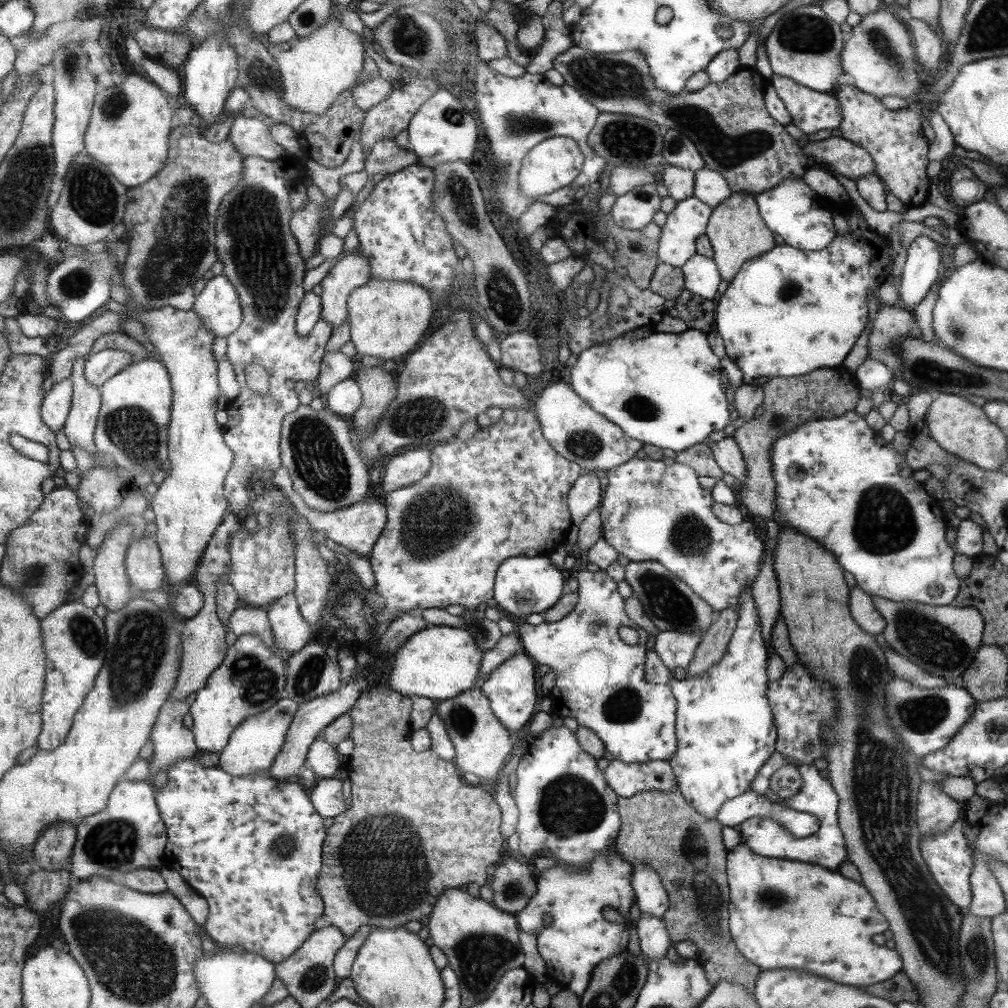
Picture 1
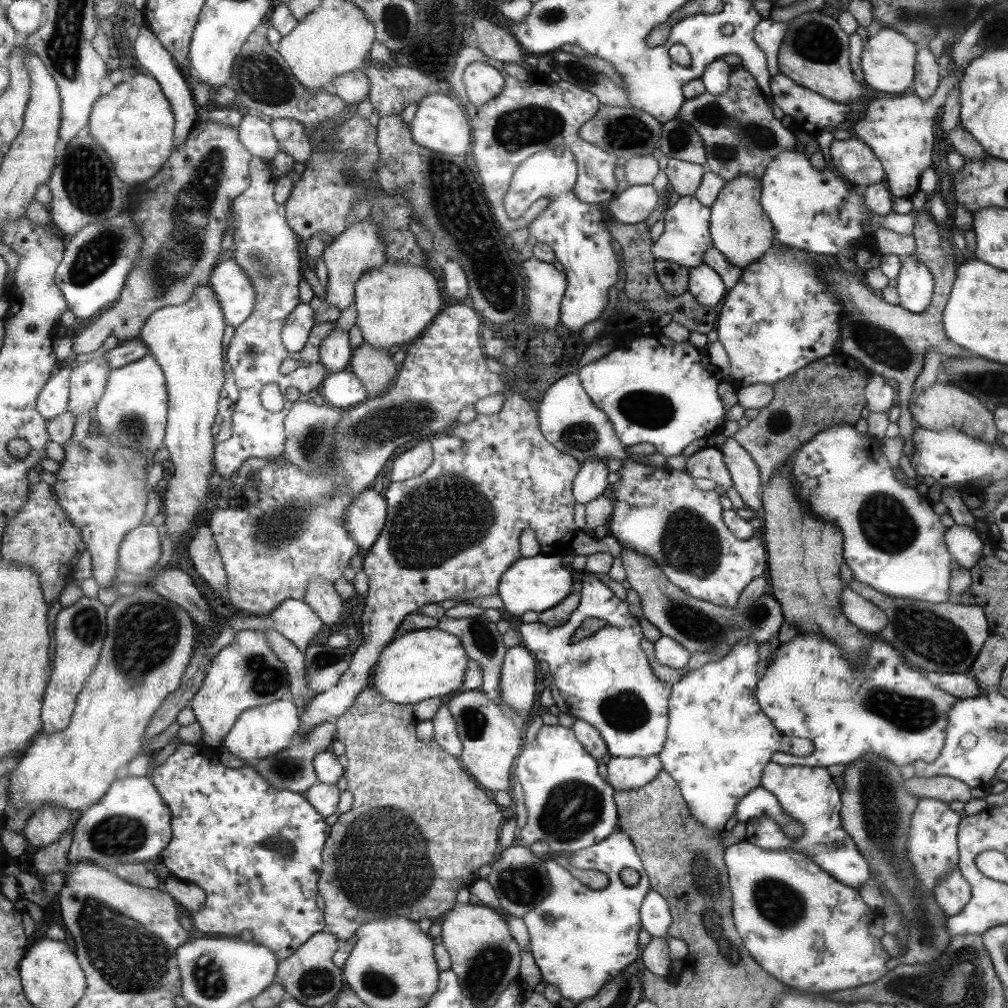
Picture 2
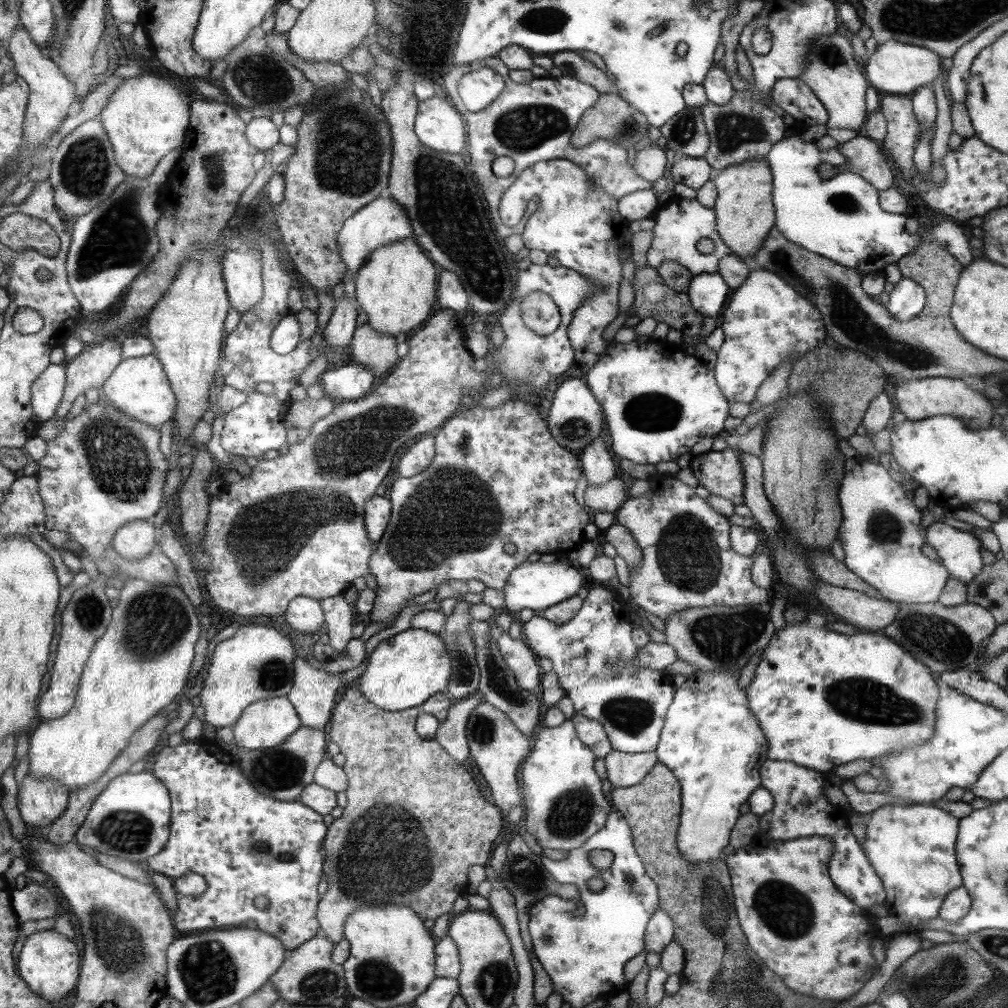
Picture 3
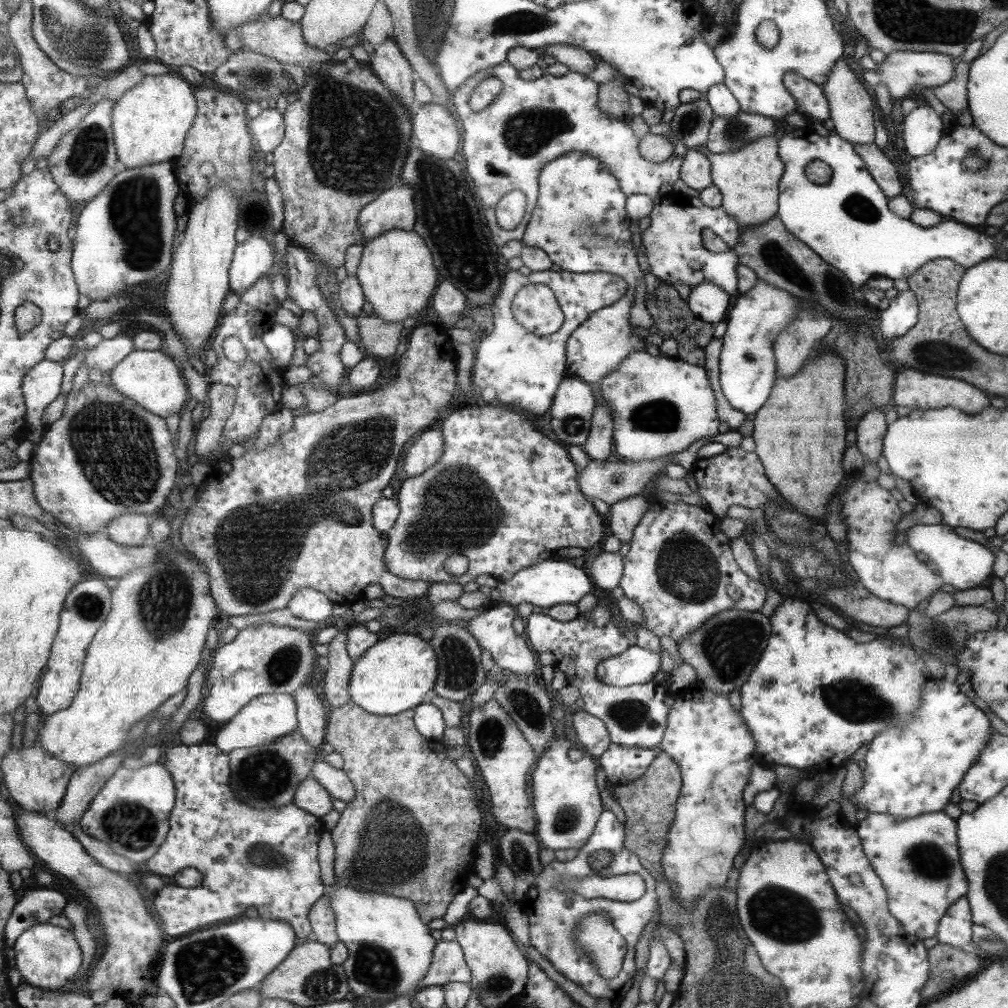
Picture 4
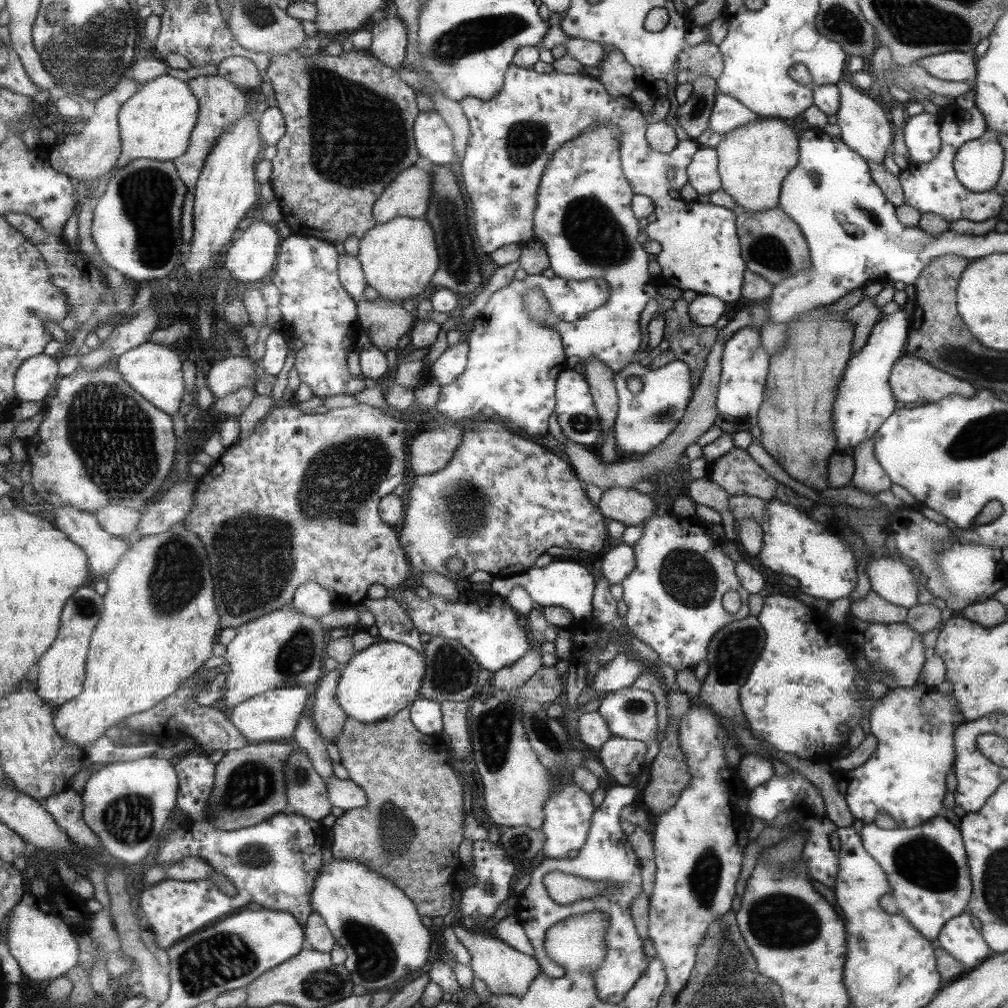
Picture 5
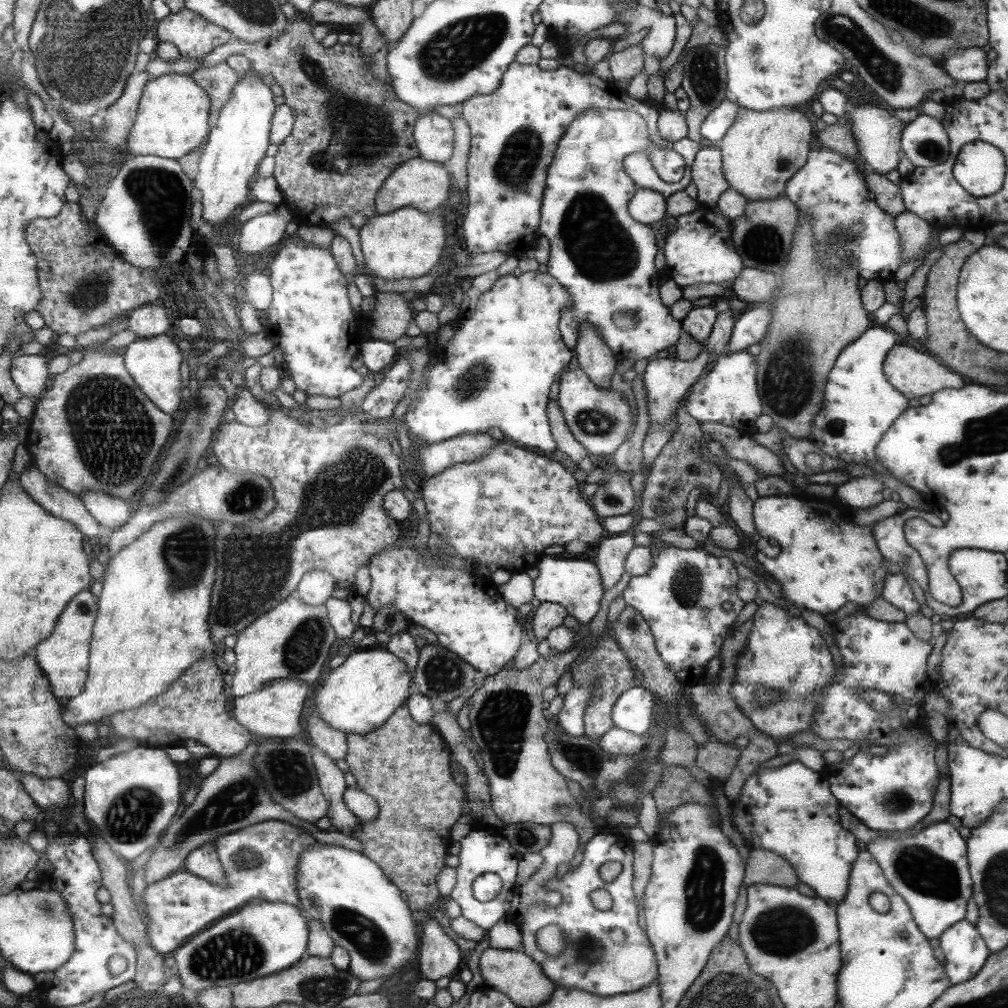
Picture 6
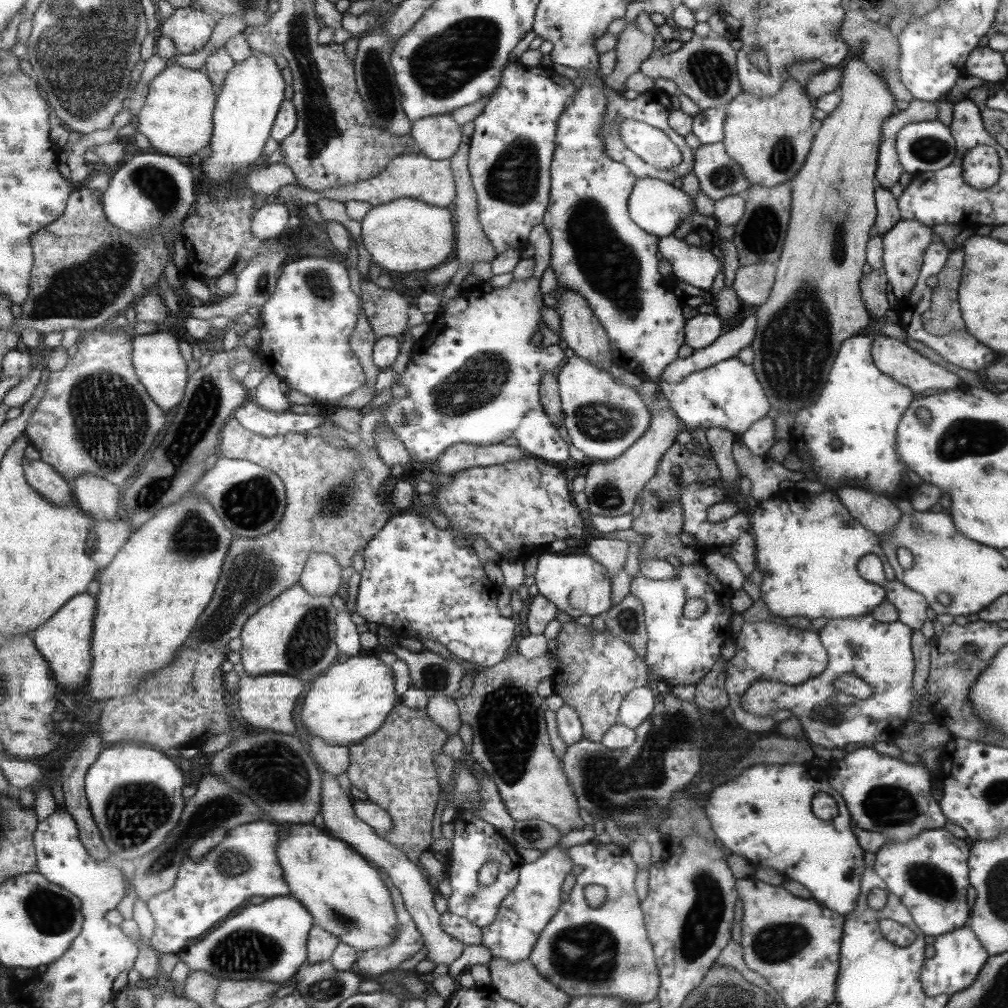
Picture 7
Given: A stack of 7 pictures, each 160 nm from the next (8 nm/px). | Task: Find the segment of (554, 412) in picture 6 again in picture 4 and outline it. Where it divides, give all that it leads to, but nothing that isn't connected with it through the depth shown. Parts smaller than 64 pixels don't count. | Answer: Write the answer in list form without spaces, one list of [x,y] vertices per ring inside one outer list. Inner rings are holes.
[[[668,457],[645,460],[641,462],[593,462],[589,459],[585,469],[580,472],[581,494],[596,498],[611,506],[620,500],[625,500],[641,492],[648,480],[654,479],[668,464]]]

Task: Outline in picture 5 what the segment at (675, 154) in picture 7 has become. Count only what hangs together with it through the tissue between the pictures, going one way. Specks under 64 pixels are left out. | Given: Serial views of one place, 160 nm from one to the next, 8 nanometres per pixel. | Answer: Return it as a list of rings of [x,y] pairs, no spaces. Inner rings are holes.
[[[595,125],[565,145],[561,145],[545,165],[540,186],[536,190],[536,206],[533,213],[534,238],[542,243],[548,256],[549,274],[562,279],[585,281],[605,279],[610,286],[610,295],[604,305],[573,322],[563,322],[554,315],[544,292],[537,287],[524,294],[524,305],[535,322],[559,332],[566,358],[577,356],[577,369],[590,358],[600,360],[613,374],[624,369],[635,358],[639,350],[639,328],[637,318],[645,302],[654,298],[657,289],[647,272],[649,257],[643,246],[635,240],[639,234],[637,220],[633,218],[630,202],[634,196],[631,184],[625,179],[620,166],[620,128],[617,125]]]

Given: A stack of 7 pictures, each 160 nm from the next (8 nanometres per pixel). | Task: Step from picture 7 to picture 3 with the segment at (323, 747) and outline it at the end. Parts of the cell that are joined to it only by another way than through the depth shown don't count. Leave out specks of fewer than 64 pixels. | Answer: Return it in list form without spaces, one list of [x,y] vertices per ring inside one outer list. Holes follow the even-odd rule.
[[[335,596],[321,600],[328,626],[330,646],[338,651],[345,650],[353,634],[354,606],[345,600],[344,596]]]

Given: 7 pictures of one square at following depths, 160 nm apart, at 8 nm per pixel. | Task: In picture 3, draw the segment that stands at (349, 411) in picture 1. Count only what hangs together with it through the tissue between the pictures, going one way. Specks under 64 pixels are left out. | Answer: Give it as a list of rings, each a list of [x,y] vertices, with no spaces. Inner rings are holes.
[[[353,363],[337,369],[324,371],[319,381],[325,395],[336,401],[360,400],[377,386],[376,376],[365,366]]]

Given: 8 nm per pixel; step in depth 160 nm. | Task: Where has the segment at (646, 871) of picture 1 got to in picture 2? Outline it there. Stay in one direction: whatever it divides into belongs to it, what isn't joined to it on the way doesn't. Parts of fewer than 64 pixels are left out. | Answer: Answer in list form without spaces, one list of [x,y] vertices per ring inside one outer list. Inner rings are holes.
[[[649,888],[640,906],[640,926],[651,937],[666,937],[671,916],[665,898]]]

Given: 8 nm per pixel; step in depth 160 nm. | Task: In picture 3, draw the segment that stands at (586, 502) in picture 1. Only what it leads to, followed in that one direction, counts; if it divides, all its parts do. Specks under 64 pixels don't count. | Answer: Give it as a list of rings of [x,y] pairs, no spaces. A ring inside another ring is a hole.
[[[598,436],[579,452],[581,466],[584,469],[585,482],[601,486],[603,482],[618,474],[613,457],[607,451],[603,438]]]

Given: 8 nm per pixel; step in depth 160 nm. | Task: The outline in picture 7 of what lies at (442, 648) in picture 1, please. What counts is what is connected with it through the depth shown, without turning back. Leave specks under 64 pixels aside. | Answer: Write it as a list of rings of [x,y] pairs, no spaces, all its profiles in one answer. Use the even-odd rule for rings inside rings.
[[[367,653],[363,656],[351,657],[342,664],[336,663],[314,680],[310,691],[304,698],[300,712],[301,721],[312,736],[320,736],[333,745],[350,746],[375,734],[385,724],[387,717],[399,702],[400,696],[397,694],[393,668],[387,666],[380,658],[375,658],[372,654]]]

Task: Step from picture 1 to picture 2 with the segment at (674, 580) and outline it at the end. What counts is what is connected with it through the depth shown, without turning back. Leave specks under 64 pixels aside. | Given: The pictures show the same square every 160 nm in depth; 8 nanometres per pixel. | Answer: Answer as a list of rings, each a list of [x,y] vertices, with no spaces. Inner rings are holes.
[[[621,546],[620,554],[623,574],[631,585],[631,589],[639,596],[642,617],[653,624],[661,635],[682,644],[690,654],[694,652],[713,653],[713,658],[720,660],[741,639],[750,638],[758,644],[763,644],[771,640],[773,636],[778,636],[784,618],[780,606],[769,593],[761,594],[761,597],[743,612],[736,612],[732,608],[696,600],[683,594],[677,586],[670,584],[664,572],[651,558],[629,549],[623,549],[623,546]]]

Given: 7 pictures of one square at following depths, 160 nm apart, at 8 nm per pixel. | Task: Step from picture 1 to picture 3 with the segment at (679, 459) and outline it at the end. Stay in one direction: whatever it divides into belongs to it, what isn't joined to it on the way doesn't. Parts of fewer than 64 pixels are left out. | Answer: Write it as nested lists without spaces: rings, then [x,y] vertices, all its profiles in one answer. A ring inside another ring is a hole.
[[[728,446],[720,451],[691,455],[688,468],[698,484],[710,494],[722,496],[734,506],[743,502],[741,465],[736,451]]]

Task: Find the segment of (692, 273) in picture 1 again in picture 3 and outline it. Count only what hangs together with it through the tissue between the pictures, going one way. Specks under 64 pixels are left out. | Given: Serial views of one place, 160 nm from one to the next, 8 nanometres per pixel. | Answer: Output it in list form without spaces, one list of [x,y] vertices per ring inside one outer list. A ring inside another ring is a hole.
[[[720,274],[692,275],[686,292],[690,305],[705,318],[716,318],[731,291]]]

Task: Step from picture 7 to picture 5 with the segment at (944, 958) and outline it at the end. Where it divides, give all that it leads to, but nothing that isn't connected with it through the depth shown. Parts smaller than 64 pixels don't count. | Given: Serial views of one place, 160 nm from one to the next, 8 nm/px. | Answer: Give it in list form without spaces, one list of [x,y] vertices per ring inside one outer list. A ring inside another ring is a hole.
[[[966,910],[944,922],[936,939],[943,950],[971,970],[977,967],[977,964],[979,966],[991,950],[983,935],[973,928],[969,915]]]

